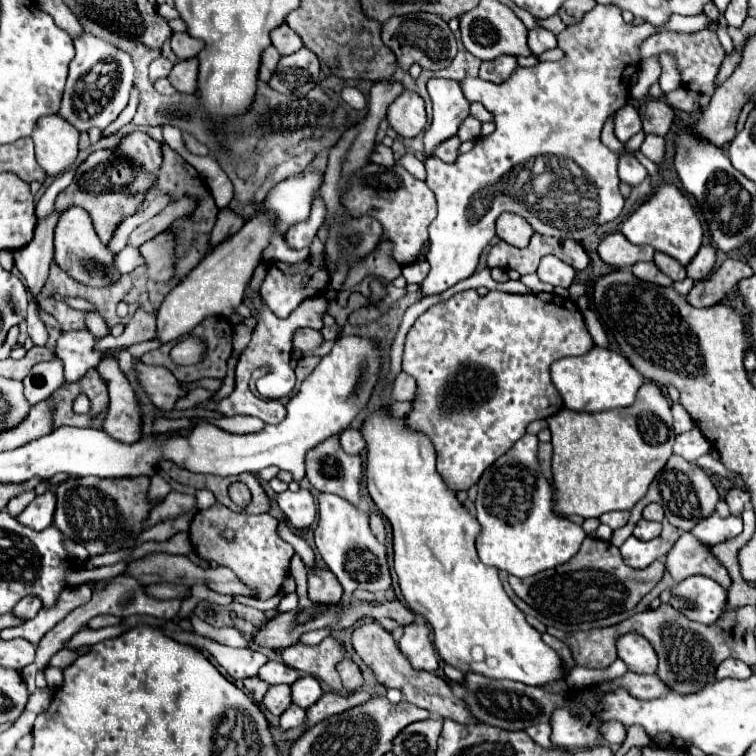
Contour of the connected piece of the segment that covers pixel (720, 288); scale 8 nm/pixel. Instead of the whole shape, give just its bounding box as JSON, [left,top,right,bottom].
[688,258,752,308]

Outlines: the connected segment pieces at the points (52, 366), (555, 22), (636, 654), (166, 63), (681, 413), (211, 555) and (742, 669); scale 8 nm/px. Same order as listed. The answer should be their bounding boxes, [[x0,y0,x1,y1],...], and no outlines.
[[24,356,64,404],[540,14,566,34],[618,634,658,674],[148,58,172,82],[672,404,694,434],[190,504,294,600],[714,658,752,680]]

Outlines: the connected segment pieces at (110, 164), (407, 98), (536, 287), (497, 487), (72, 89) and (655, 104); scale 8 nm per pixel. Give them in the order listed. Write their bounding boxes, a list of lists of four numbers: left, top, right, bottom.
[[56,150,154,244],[386,90,426,138],[520,274,552,292],[476,434,586,578],[58,32,134,132],[640,98,674,136]]

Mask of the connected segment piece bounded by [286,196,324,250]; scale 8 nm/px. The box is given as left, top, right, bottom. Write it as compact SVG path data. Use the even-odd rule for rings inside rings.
M316 196L316 200L312 202L312 214L308 218L308 222L300 222L296 226L292 226L286 234L286 244L294 250L300 248L308 248L312 244L312 240L316 238L316 232L320 228L320 224L324 222L324 202L320 202L322 198Z

